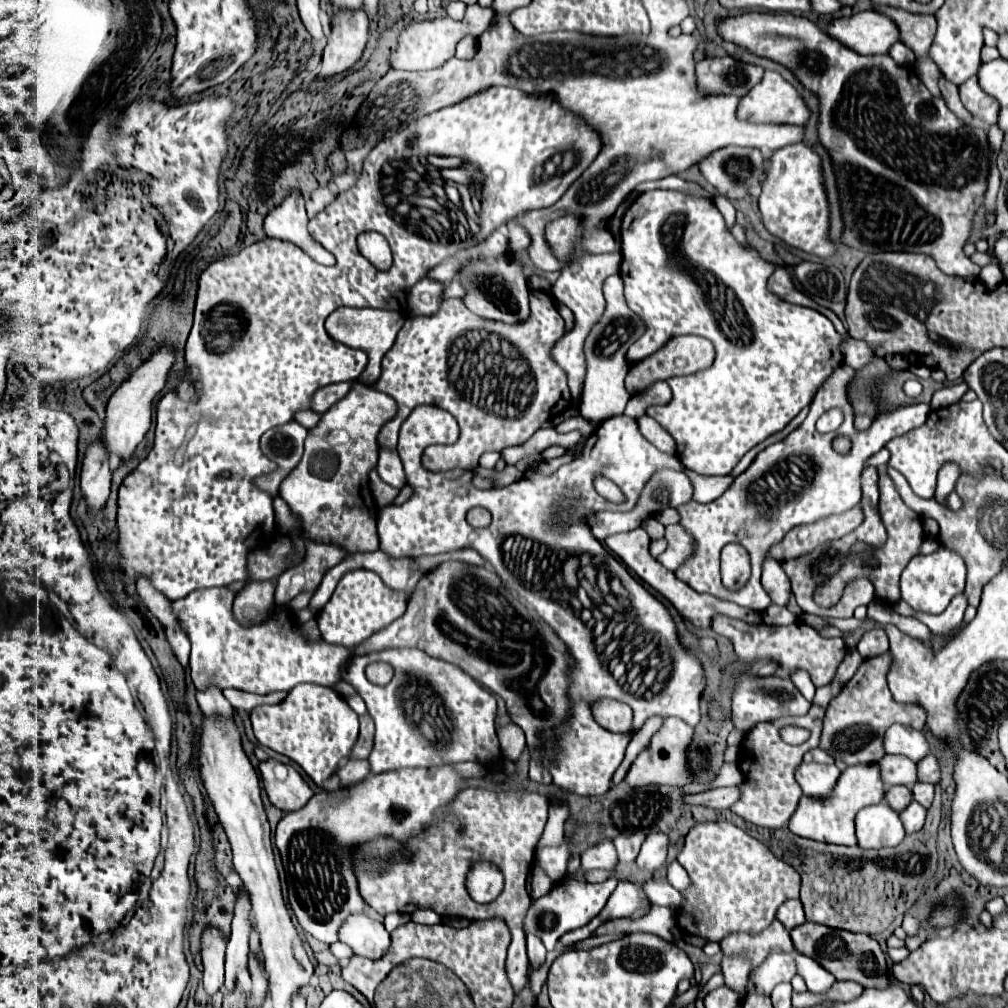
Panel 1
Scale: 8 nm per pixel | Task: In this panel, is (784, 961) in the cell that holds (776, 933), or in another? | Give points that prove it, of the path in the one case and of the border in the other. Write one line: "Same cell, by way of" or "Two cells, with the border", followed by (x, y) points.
Two cells, with the border (751, 972), (757, 971), (757, 968), (773, 952), (795, 952)

